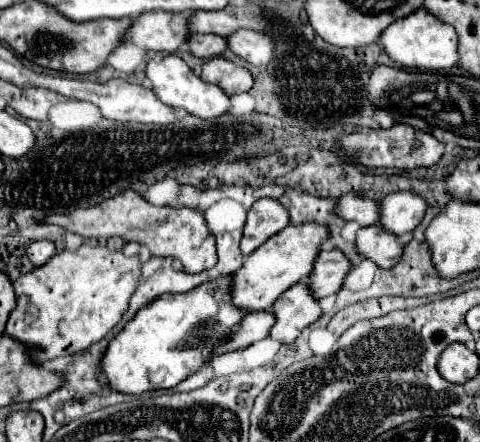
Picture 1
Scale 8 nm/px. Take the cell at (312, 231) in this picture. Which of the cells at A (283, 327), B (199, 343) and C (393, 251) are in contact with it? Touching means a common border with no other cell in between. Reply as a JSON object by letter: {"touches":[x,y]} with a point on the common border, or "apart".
{"A":{"touches":[285,291]},"B":{"touches":[230,299]},"C":"apart"}

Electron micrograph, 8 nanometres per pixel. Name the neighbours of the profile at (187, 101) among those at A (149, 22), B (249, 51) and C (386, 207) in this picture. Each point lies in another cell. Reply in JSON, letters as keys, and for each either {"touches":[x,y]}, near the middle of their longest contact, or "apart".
{"A":{"touches":[166,53]},"B":"apart","C":"apart"}

